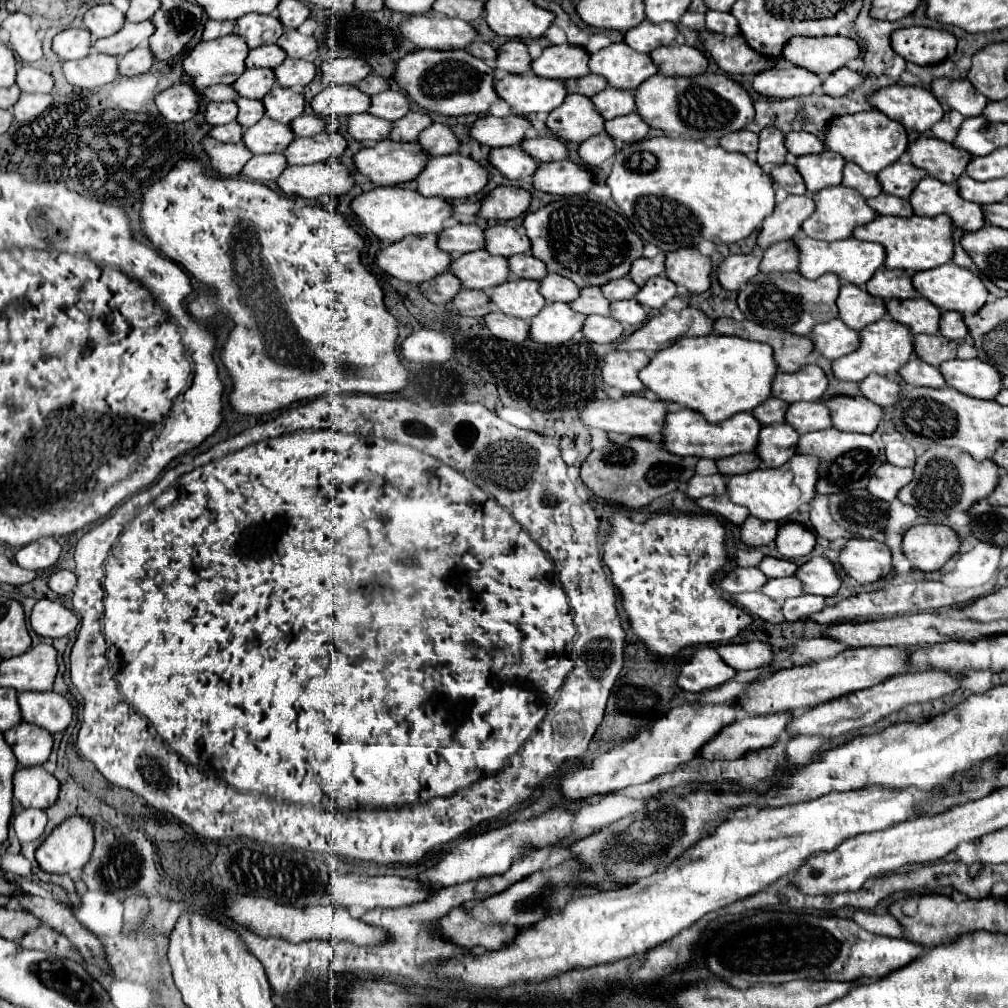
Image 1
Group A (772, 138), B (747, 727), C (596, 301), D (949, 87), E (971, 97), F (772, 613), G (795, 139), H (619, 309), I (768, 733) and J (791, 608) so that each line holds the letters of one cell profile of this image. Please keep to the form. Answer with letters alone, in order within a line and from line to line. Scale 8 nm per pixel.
A
B I
C
D E
F
G
H
J

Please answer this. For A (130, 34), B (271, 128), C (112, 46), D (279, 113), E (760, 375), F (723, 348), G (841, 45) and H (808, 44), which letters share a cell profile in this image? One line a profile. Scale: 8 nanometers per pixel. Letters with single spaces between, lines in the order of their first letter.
A C
B
D
E F
G H

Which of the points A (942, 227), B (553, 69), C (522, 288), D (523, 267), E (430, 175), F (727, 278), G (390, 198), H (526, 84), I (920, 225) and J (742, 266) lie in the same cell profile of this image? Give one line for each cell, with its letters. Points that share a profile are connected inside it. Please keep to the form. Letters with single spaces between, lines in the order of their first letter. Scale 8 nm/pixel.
A I
B
C
D
E
F J
G
H

